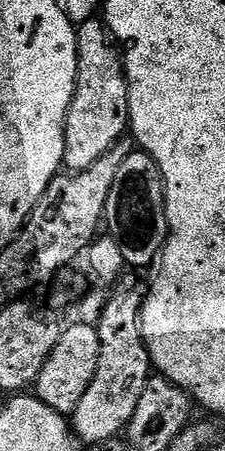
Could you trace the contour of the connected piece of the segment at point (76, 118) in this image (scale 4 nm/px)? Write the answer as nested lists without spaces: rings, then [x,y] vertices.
[[[104,19],[84,20],[77,28],[77,85],[65,119],[65,163],[69,172],[82,172],[107,155],[129,127],[129,87],[125,81],[125,61]]]

